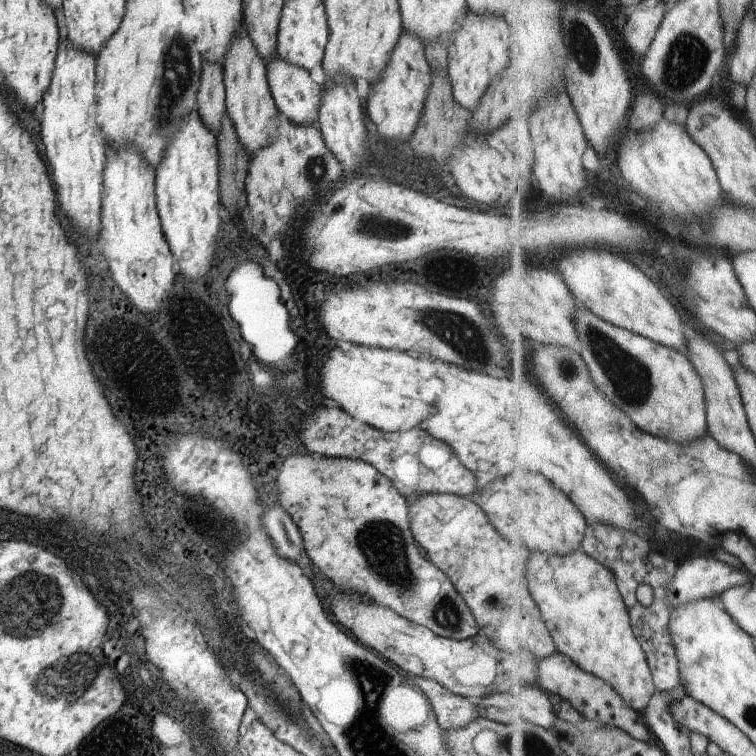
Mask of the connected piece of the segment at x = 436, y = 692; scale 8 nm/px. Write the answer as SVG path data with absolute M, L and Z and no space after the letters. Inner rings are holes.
M414 675L407 677L410 683L424 692L424 696L428 698L430 706L436 714L438 724L444 728L444 731L450 730L450 728L464 728L472 720L480 718L477 701L454 694L443 688L438 682L426 677Z

